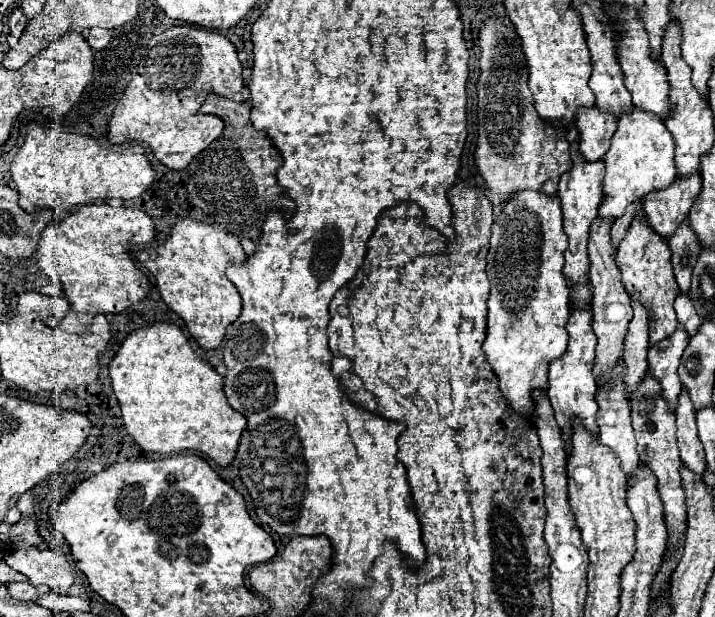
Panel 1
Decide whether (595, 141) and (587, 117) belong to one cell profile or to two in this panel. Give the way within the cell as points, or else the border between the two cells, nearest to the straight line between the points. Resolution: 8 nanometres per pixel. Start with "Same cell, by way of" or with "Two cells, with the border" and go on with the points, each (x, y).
Same cell, by way of (599, 127)

